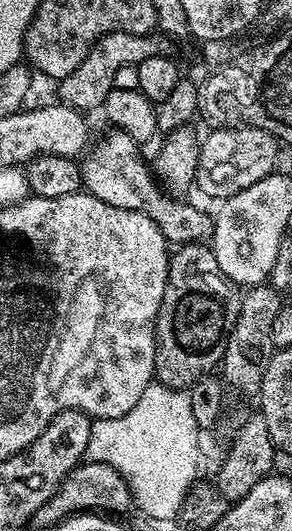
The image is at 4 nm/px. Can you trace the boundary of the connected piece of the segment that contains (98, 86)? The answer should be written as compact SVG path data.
M114 31L110 35L98 39L98 43L94 43L94 47L90 47L86 59L82 59L82 63L78 63L78 67L74 67L74 71L70 71L70 75L66 75L58 82L59 100L70 106L71 109L99 110L103 106L106 95L113 89L114 75L118 72L118 67L136 67L142 63L142 59L167 54L169 52L167 44L169 42L160 35L152 33L134 35L126 31Z

